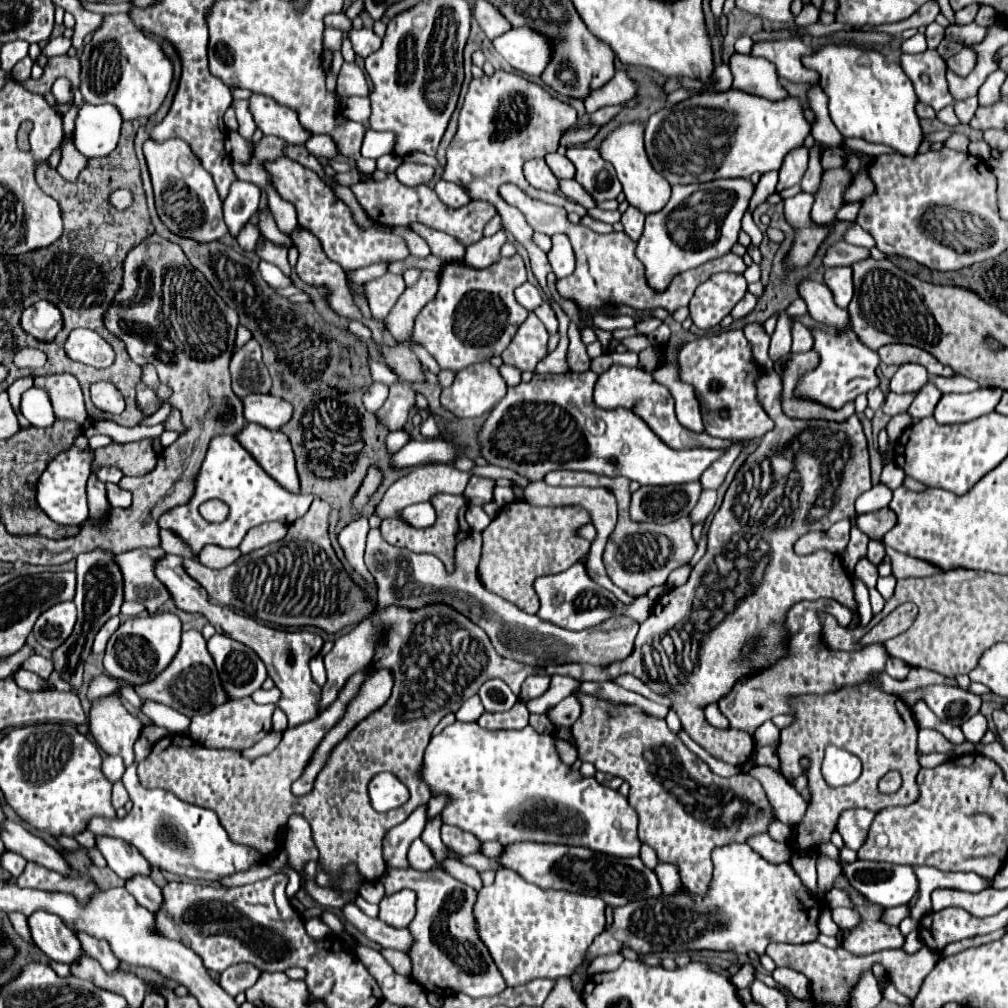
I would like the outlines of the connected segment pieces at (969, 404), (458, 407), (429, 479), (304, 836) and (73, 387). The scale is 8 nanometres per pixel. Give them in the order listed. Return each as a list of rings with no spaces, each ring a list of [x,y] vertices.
[[[980,388],[970,394],[944,394],[938,402],[934,418],[938,424],[962,424],[990,414],[1004,390],[1002,388]]]
[[[490,362],[470,364],[460,370],[450,388],[442,390],[442,406],[458,418],[490,412],[506,396],[506,382]]]
[[[428,464],[428,466],[416,466],[410,474],[402,476],[400,480],[396,480],[384,494],[384,498],[376,504],[374,508],[374,514],[380,518],[380,520],[386,520],[386,518],[396,518],[400,520],[400,512],[410,506],[410,504],[416,504],[416,502],[429,501],[430,498],[440,492],[446,492],[446,494],[462,494],[466,488],[466,480],[468,480],[468,472],[460,472],[456,470],[454,466],[448,466],[448,464]]]
[[[292,814],[288,818],[288,833],[284,844],[290,864],[298,870],[301,876],[301,888],[304,889],[303,867],[308,860],[318,862],[318,848],[312,840],[312,830],[310,824],[306,822],[304,816]]]
[[[38,376],[34,378],[34,386],[48,392],[58,420],[72,420],[76,424],[84,424],[88,420],[82,390],[74,376]]]

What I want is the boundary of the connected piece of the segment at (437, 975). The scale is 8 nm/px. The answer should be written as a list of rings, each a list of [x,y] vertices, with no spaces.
[[[388,868],[382,878],[386,894],[394,894],[400,888],[412,888],[418,894],[418,914],[410,922],[410,934],[414,938],[408,958],[412,960],[412,980],[424,986],[424,990],[464,992],[470,998],[494,996],[506,988],[500,970],[496,968],[486,944],[478,936],[474,920],[474,896],[472,890],[462,890],[464,884],[454,880],[440,868],[428,872],[418,870],[394,870]]]

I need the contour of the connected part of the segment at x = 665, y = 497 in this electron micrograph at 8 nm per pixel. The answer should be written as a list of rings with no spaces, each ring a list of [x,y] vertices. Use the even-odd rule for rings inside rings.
[[[700,484],[640,486],[636,492],[632,492],[630,518],[634,522],[674,522],[690,514],[698,502],[700,490]]]

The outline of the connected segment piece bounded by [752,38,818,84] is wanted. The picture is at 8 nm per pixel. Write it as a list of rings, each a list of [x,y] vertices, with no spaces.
[[[790,38],[790,40],[778,40],[778,42],[756,42],[752,48],[754,56],[762,56],[770,60],[778,76],[788,78],[790,82],[808,82],[808,84],[818,84],[818,72],[804,68],[802,56],[812,54],[814,50],[804,44],[800,38]]]

